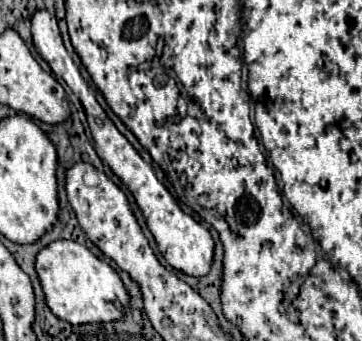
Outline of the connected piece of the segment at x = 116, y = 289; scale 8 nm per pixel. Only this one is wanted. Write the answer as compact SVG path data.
M55 240L47 244L37 254L35 270L45 292L45 304L59 320L69 324L113 322L119 320L127 308L129 296L117 272L79 242Z

